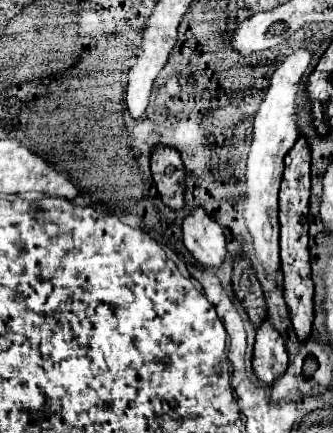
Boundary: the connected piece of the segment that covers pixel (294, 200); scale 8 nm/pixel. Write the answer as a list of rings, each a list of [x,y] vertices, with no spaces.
[[[299,135],[297,143],[285,157],[285,173],[279,191],[279,223],[281,223],[281,269],[283,269],[283,299],[289,309],[289,319],[297,339],[303,343],[311,335],[313,325],[313,281],[309,263],[309,239],[307,239],[307,213],[309,213],[309,161],[311,149],[305,135]]]

